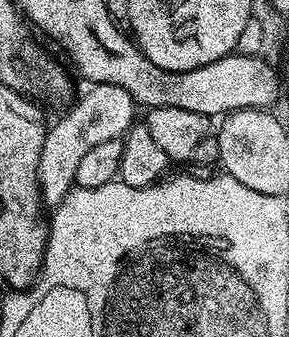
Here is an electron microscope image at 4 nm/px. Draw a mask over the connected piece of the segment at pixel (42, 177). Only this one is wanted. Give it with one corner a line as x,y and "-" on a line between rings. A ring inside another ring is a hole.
104,82
86,88
88,90
79,99
76,97
70,103
72,106
68,108
67,114
61,115
55,123
50,123
45,136
45,148
41,148
39,153
39,190
43,193
44,207
58,206
60,200
73,189
77,164
81,164
89,148
97,148
97,144
105,144
105,140
122,138
136,121
137,107
125,88

